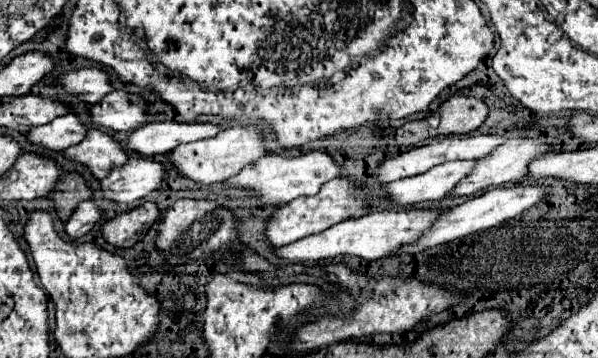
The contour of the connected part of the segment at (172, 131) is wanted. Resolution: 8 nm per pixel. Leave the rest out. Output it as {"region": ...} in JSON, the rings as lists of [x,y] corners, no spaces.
{"region":[[[177,121],[147,123],[131,133],[129,147],[137,153],[153,157],[157,153],[169,153],[183,143],[215,137],[221,129],[223,127],[217,123],[177,123]]]}

